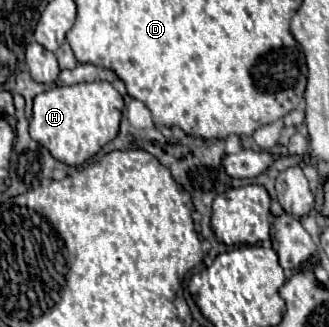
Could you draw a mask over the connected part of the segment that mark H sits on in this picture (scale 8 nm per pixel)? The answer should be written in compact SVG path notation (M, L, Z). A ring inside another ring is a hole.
M92 81L78 85L56 85L34 97L34 115L30 135L40 145L46 145L54 159L66 165L80 165L94 157L108 141L118 135L124 99L108 81Z

